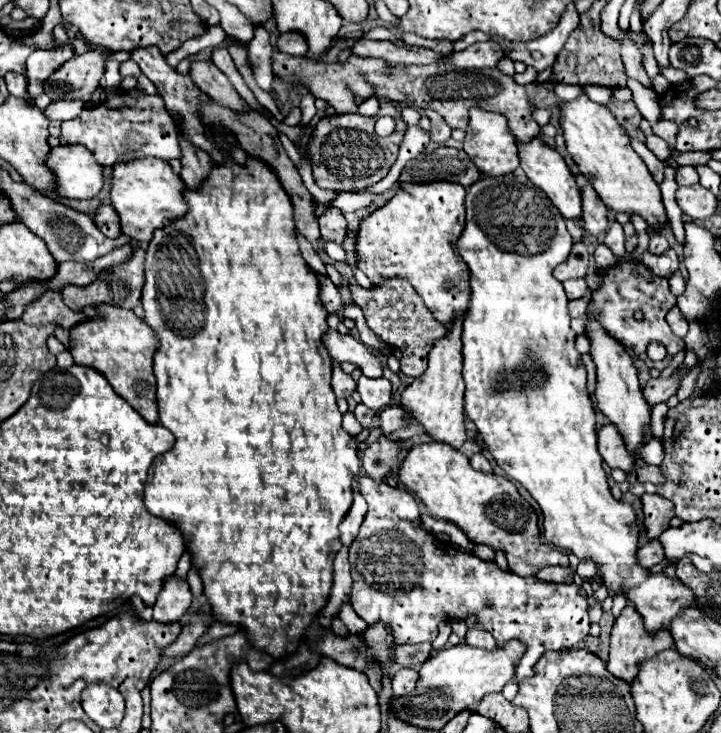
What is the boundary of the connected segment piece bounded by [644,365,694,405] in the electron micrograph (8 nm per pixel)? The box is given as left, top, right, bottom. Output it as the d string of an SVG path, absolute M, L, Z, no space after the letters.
M680 365L678 371L676 371L674 375L670 375L670 377L650 379L650 381L646 383L646 387L644 387L644 397L646 397L646 401L648 401L650 405L656 405L656 403L660 403L660 401L668 401L672 395L678 393L678 389L680 389L680 379L682 379L686 373L690 373L692 369L694 369L694 365L692 365L692 367Z

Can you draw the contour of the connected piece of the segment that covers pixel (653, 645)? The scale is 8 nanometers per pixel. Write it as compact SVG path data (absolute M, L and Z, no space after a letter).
M628 603L624 607L624 611L620 613L620 617L614 621L612 627L612 639L610 639L610 659L606 663L608 671L612 675L616 675L618 679L624 679L628 683L634 681L634 675L638 673L638 665L650 657L654 657L656 653L664 651L664 649L672 649L674 647L674 639L668 631L658 631L654 635L644 631L642 625L642 617L636 613L636 609L632 607L632 603Z

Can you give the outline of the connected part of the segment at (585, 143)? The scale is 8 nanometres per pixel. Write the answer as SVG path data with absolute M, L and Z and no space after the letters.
M586 95L564 103L560 107L560 127L566 139L566 149L576 161L580 173L590 181L596 189L604 205L616 213L640 215L648 227L658 229L668 221L666 209L662 205L660 187L650 175L646 163L640 155L630 147L630 137L624 127L614 119L608 107L594 103Z

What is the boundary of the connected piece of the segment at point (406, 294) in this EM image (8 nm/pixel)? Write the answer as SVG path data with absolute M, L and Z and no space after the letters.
M354 279L346 281L354 303L358 303L366 315L366 325L390 347L402 351L402 373L418 377L426 371L426 357L434 347L436 339L444 337L448 327L438 323L432 313L424 307L424 301L416 295L414 287L406 279L384 279L372 289L360 287Z

